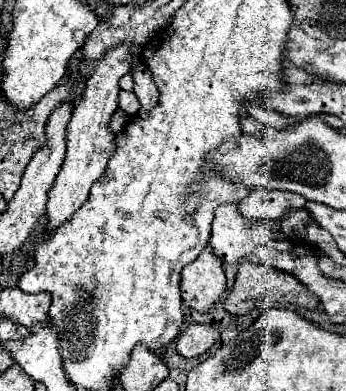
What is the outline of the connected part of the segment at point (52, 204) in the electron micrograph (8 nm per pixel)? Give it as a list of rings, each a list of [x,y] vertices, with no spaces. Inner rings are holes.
[[[117,46],[107,58],[95,64],[95,72],[89,76],[81,100],[75,104],[73,116],[67,124],[67,152],[61,170],[49,190],[47,200],[47,228],[55,230],[65,224],[75,210],[87,200],[91,184],[105,172],[107,162],[115,154],[115,132],[109,128],[109,120],[119,106],[119,78],[131,70],[131,54],[139,54],[141,46]]]

